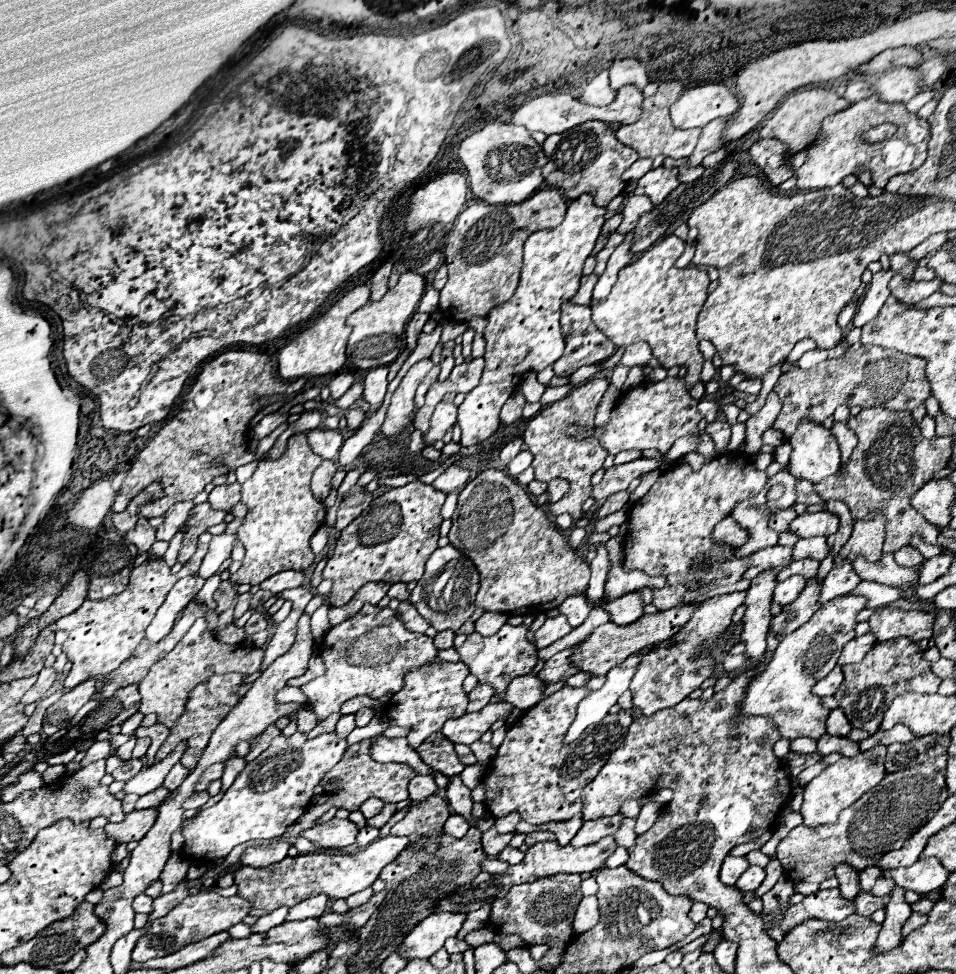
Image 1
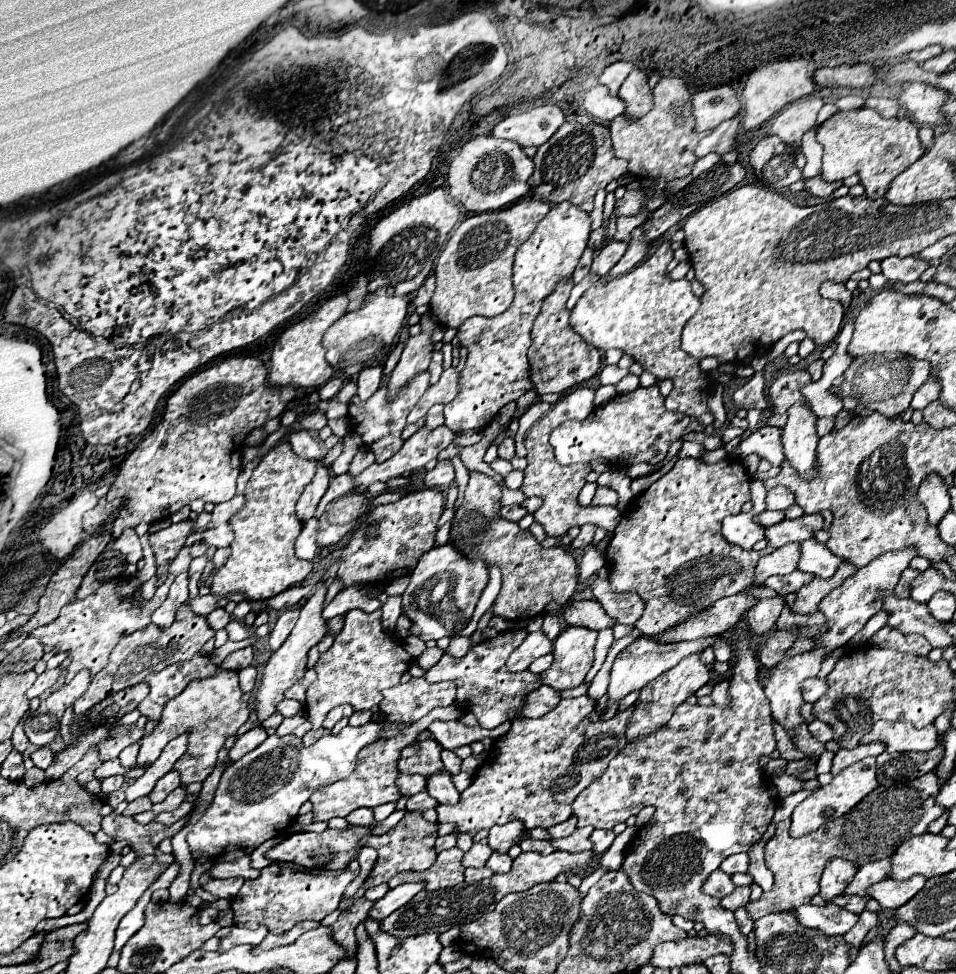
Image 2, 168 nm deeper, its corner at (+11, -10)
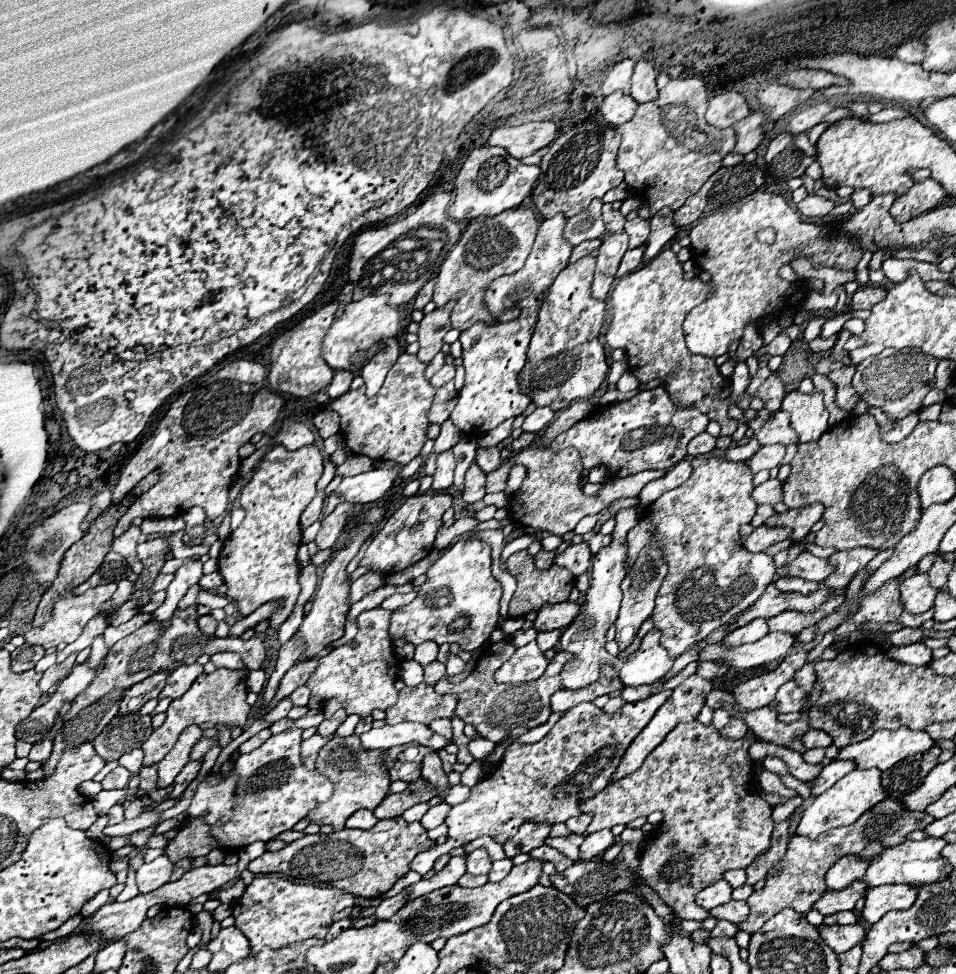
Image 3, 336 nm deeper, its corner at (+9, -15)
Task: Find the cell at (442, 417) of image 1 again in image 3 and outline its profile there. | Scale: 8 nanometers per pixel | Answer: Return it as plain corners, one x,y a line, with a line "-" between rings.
395,465
391,469
371,469
367,473
359,473
355,477
345,477
341,485
329,495
325,505
325,515
329,515
335,505
347,503
373,503
381,499
399,477
403,465

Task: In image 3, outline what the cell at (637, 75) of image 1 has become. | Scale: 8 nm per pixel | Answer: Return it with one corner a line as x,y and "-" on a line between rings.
623,59
623,61
619,61
619,63
609,71
609,75
605,77
605,81
603,81
603,85
601,85
603,95
611,95
613,91
629,93
629,85
631,85
629,79
631,79
633,67
635,67
635,61
633,61
633,59

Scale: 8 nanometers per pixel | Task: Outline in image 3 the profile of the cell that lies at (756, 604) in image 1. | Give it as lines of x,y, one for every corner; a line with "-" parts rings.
697,719
689,723
679,723
665,737
665,741
647,755
647,759
637,771
615,779
603,791
599,791
599,795
593,795
591,799
587,799
587,803
581,803
583,813
593,815
587,833
595,833
603,827
615,827
619,823
633,821
653,811
661,811
665,815
661,825
657,825
653,833
653,845
649,845
641,853
639,877
675,911
679,919
709,919
709,911
705,911
703,907
695,907
697,893
707,885
719,881
725,871
745,869
759,853
769,849
769,837
775,823
771,819
771,805
765,803
759,795
753,795
755,781
749,747
755,741
755,737
743,737
737,741
727,739
719,735
719,729
715,725
703,725

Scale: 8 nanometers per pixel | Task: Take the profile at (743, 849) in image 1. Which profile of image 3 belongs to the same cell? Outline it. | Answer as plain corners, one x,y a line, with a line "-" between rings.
731,869
723,875
723,879
731,885
731,887
739,887
745,883
745,871
743,869

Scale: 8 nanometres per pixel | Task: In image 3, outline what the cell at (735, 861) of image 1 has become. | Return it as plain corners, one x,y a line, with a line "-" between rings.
719,879
717,883
705,887
699,895
697,895
697,903
711,911
713,907
717,905
723,905
723,903
729,903
731,901
731,885
725,881
725,879

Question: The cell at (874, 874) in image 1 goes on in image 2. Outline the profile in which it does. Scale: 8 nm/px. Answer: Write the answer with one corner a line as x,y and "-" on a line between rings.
837,896
837,898
833,898
833,902
835,902
837,906
845,908
845,910
849,910
849,912
853,912
853,914
861,914
861,912
865,910
867,900
869,900
867,896
865,896
865,898
857,898
857,896

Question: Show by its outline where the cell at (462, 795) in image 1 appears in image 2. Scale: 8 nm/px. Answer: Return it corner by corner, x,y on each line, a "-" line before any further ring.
445,770
435,772
427,778
427,792
439,804
457,804
457,798
459,798
459,792
451,782
451,774

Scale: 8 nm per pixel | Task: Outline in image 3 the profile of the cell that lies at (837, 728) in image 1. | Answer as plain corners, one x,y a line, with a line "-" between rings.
809,729
803,735
801,741
807,749
811,749
811,747
829,747
831,745
831,737
825,731
819,731
819,729

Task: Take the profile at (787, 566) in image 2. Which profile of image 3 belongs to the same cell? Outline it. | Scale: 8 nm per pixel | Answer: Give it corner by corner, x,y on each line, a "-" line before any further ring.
801,553
797,559
793,559
791,563
783,567
787,569
785,577
801,577
801,579
815,581
815,583
821,583
831,573
827,559
819,559
811,553

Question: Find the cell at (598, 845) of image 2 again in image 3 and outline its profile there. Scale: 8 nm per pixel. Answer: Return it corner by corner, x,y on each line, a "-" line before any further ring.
611,829
595,831
595,833
587,835
587,837
585,837
585,841
583,841
583,845
579,847
579,851
581,851
581,859
589,861
589,859
593,859
593,857
601,855
603,851
607,851
613,843
615,843
615,837
613,837

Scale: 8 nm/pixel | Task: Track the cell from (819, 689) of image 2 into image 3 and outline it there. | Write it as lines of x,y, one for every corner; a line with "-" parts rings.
791,679
783,683
777,691
777,703
779,703
779,713
789,713
789,711
801,711
805,705
807,693

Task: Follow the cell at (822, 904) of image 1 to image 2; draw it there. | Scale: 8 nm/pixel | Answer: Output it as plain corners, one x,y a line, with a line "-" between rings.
805,904
799,906
795,914
803,926
817,928
827,936
845,936
859,920
855,914
849,914
847,910
841,910
839,906
833,904
825,904
825,906

